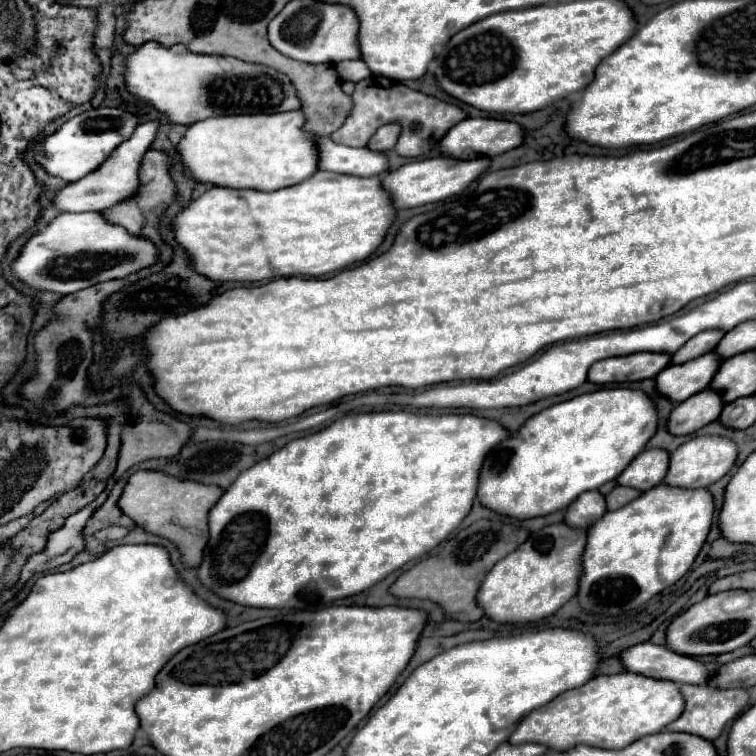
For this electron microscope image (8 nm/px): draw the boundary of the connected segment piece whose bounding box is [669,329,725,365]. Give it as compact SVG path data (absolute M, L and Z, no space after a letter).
M713 329L713 331L703 331L703 333L695 335L695 337L689 339L679 351L675 351L675 353L671 355L671 363L669 363L669 365L681 365L681 363L685 363L685 361L697 359L699 355L705 355L705 353L713 351L713 349L715 349L715 343L721 341L723 335L725 335L725 333L723 333L723 331L717 331L717 329Z

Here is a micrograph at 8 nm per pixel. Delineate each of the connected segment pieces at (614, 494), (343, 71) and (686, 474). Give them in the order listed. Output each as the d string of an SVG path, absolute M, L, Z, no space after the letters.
M617 485L617 487L605 497L605 501L607 501L607 511L619 509L619 507L623 507L625 503L637 499L639 495L641 495L641 491L637 491L637 489L631 489L631 487L619 487L619 485Z
M359 59L359 61L343 61L343 63L339 63L339 65L337 65L337 73L339 73L339 77L341 77L343 81L353 81L353 83L357 83L357 81L365 79L371 71L369 71L369 67L365 67L365 63Z
M693 437L671 453L663 485L685 487L685 489L709 487L711 483L719 481L723 475L729 473L729 469L735 463L735 457L737 457L737 445L725 437Z

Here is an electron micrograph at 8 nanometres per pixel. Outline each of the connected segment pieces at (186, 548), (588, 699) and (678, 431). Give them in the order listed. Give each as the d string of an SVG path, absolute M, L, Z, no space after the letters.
M137 471L129 477L117 507L143 531L175 543L183 565L189 569L201 563L201 555L209 539L207 515L221 495L223 491L219 487L205 487L203 483L181 483L177 479L169 479L169 475L157 475L157 471Z
M627 671L599 675L531 711L511 733L509 743L541 743L555 751L567 751L575 745L621 749L639 737L665 729L677 715L681 715L681 691L673 681L655 681Z
M703 389L671 411L667 419L667 431L671 435L691 435L707 423L715 421L721 415L721 409L721 395L713 389Z

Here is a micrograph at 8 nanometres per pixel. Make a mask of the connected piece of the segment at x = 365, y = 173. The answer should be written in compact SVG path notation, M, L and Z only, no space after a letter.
M317 137L315 145L319 147L319 169L357 175L357 177L373 177L383 175L389 169L388 160L383 153L363 149L351 149L331 141L329 137Z

